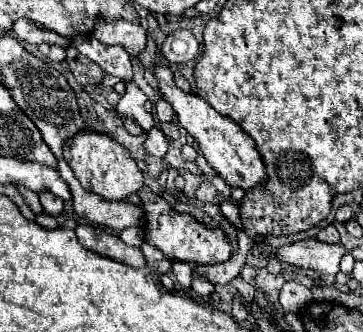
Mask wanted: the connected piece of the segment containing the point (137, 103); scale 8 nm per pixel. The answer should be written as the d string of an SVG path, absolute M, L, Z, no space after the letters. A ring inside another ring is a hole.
M131 80L131 82L127 82L127 90L125 90L123 98L117 104L117 112L121 116L129 116L129 118L137 120L143 130L151 130L155 126L155 122L153 122L153 114L143 108L145 102L147 102L147 96Z

